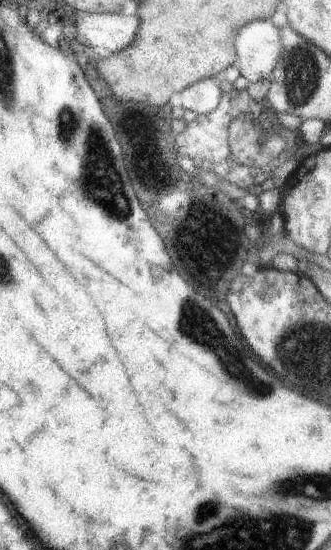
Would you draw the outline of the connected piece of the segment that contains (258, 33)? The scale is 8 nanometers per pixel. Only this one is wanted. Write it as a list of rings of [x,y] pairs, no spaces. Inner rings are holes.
[[[254,20],[236,32],[233,65],[249,83],[269,79],[280,57],[279,33],[268,20]]]

